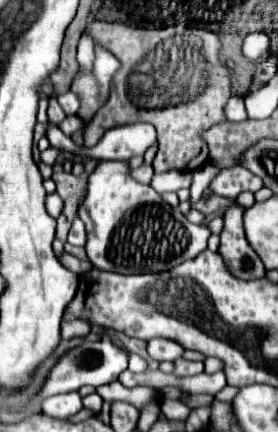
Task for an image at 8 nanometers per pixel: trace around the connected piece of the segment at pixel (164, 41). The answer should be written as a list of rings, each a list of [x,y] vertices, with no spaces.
[[[92,20],[90,38],[96,46],[106,46],[118,60],[120,68],[110,82],[108,106],[96,112],[94,122],[84,128],[84,146],[90,148],[102,132],[122,122],[150,122],[158,132],[158,154],[154,172],[196,170],[208,162],[208,148],[202,134],[224,118],[224,106],[230,94],[230,72],[220,62],[220,38],[194,26],[168,26],[164,30],[134,28],[120,22]]]

